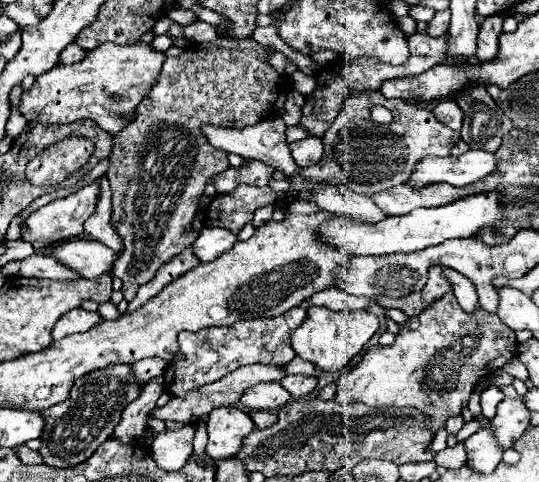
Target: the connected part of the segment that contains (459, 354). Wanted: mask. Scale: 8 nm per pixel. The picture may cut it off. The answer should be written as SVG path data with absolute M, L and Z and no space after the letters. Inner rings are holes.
M446 294L444 298L436 300L428 310L408 320L408 324L400 326L400 334L396 336L396 342L392 346L372 346L364 352L360 364L350 370L348 374L342 374L338 378L338 390L334 402L340 404L356 404L362 402L368 408L416 408L420 410L428 422L424 422L432 434L436 434L440 428L446 426L446 420L452 416L462 414L462 408L468 404L470 394L474 386L486 378L488 374L494 374L500 370L514 354L516 354L516 338L514 330L508 330L500 318L484 312L482 308L476 310L476 314L466 314L454 294Z

